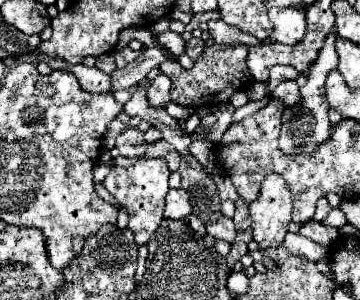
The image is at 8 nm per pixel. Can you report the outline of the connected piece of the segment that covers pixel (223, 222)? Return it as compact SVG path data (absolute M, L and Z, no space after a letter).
M219 217L217 221L213 223L207 223L207 233L213 235L215 239L223 239L223 241L229 241L233 243L233 237L235 237L235 227L233 227L233 221L229 217Z

